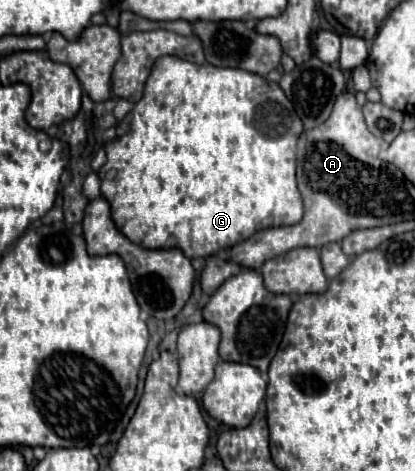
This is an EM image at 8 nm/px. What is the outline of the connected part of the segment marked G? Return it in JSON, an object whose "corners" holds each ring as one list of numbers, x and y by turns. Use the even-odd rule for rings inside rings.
{"corners":[[160,57,152,67,152,73,144,87,144,97,134,105,134,109,118,123,116,137,106,145,106,163,100,167,98,175,104,187,102,195,110,203,112,221,118,231,122,231,132,243,146,249,180,249,188,259,194,257,210,257,222,249,228,249,240,241,246,241,260,229,296,225,302,219,302,197,296,187,296,143,302,133,302,121,296,117,292,103,286,99,284,91,276,83,268,83,264,77,230,67,214,67,214,65,196,65,182,61,178,57]]}

